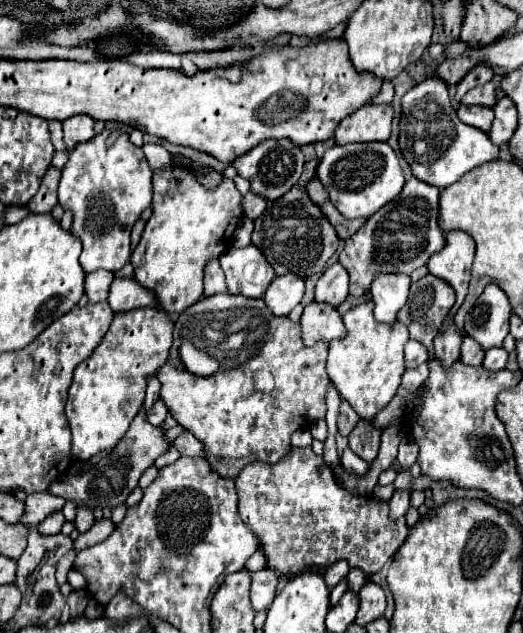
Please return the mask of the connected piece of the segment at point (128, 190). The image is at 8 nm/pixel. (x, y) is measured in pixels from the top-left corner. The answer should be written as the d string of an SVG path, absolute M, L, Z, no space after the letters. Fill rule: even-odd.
M104 130L96 134L86 144L76 144L74 150L68 152L68 162L62 168L58 198L64 210L74 212L72 232L82 240L82 254L80 264L86 272L94 270L110 270L118 272L128 260L130 260L130 230L134 222L140 218L140 214L150 206L152 202L152 170L146 162L146 156L142 148L134 146L130 142L128 132L124 130Z

